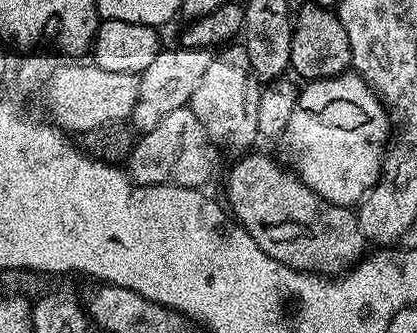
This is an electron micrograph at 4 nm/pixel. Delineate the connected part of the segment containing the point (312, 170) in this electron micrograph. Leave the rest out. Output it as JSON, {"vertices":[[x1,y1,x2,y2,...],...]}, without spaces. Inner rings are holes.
{"vertices":[[356,73,314,79,304,86,297,92,295,107,291,109,291,121,287,121,283,136,283,142,293,154,295,174,312,191,319,193,319,197,340,207,352,208,364,199,381,176,381,160,385,158,385,149,391,138,388,114,376,93]]}

